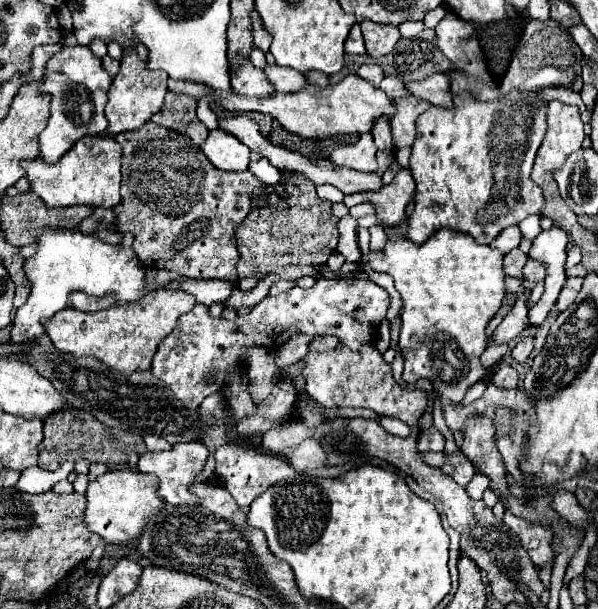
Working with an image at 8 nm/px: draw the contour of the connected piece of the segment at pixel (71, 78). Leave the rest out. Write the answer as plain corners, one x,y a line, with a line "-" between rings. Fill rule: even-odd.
88,46
62,48
62,52
58,52
56,58
50,58
50,64
46,64
46,74
42,84
42,92
52,94
48,128
40,134
42,160
46,160
48,164
54,164
80,138
98,136
108,128
104,106
108,102
110,84
112,84
112,76
104,70
102,62
92,54

